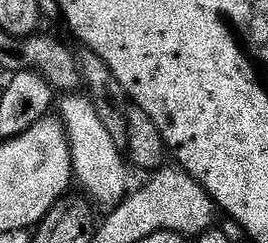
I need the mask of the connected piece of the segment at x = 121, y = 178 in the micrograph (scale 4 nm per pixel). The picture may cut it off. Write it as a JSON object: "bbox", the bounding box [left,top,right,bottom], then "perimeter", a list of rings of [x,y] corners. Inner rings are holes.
{"bbox":[59,95,129,208],"perimeter":[[[66,95],[60,100],[59,117],[68,133],[74,179],[91,194],[90,199],[94,203],[99,202],[105,208],[117,206],[129,192],[125,170],[127,162],[122,149],[115,144],[115,140],[104,127],[103,120],[95,111],[93,102],[86,95]]]}

